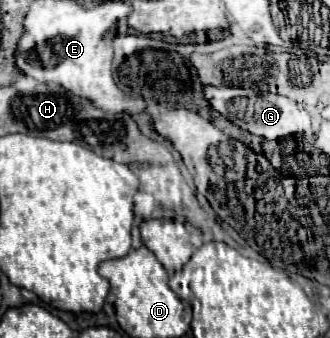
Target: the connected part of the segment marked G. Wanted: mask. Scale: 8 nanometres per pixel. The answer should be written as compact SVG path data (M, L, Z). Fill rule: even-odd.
M204 85L204 97L216 109L220 115L224 115L228 121L238 125L240 129L264 137L264 139L280 139L290 137L294 133L304 131L310 125L308 113L300 109L300 105L288 97L262 93L258 89L242 89L242 87L212 87Z

